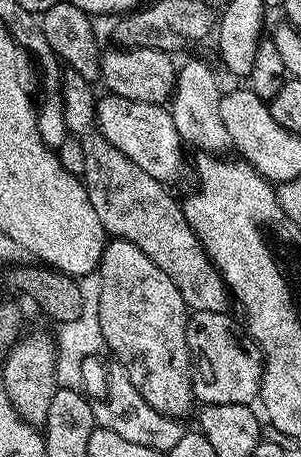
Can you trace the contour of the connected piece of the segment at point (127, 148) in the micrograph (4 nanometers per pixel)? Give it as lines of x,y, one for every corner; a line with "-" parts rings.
113,95
105,96
99,96
94,107
94,120
102,137
157,181
171,183
176,180
182,173
184,142
176,131
176,123
172,123
169,108
126,101

